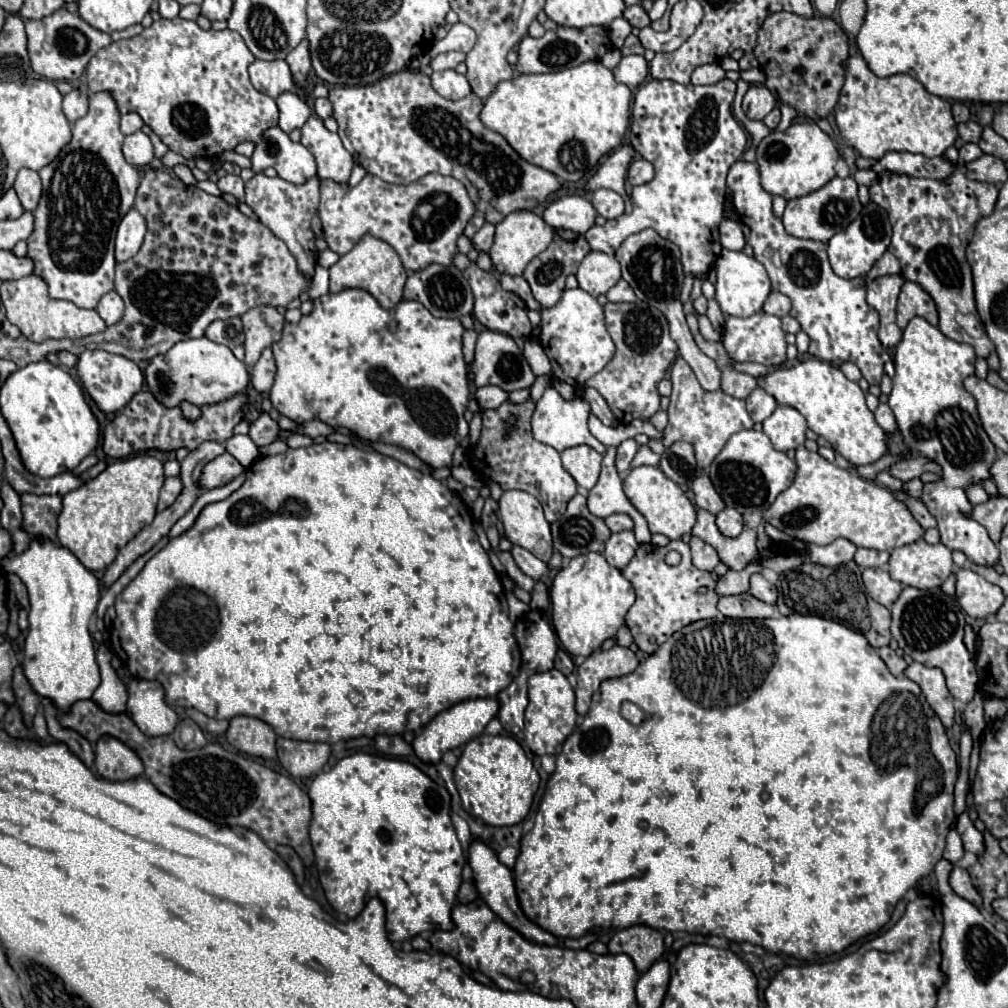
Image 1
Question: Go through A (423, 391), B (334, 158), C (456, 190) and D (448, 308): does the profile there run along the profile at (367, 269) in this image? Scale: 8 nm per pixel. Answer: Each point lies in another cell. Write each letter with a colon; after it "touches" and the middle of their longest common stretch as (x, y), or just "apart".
A: touches (370, 295)
B: apart
C: touches (382, 241)
D: touches (404, 286)

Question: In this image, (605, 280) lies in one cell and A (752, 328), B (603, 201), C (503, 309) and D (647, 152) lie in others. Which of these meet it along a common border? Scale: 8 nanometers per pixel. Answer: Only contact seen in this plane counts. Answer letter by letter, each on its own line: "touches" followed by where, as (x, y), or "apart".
A: apart
B: apart
C: apart
D: touches (603, 252)

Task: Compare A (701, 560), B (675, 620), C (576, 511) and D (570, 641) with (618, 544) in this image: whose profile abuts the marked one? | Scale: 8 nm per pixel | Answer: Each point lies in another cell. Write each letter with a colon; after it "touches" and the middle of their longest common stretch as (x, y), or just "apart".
A: apart
B: touches (631, 559)
C: touches (606, 542)
D: touches (609, 563)

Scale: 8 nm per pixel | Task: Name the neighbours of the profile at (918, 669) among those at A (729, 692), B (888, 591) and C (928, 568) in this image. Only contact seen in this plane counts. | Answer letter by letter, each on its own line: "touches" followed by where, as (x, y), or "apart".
A: touches (926, 700)
B: apart
C: apart

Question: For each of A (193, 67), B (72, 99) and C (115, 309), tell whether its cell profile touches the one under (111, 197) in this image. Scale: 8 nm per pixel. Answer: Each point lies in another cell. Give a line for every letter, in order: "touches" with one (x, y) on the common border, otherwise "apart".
A: touches (112, 97)
B: touches (86, 112)
C: touches (102, 297)

